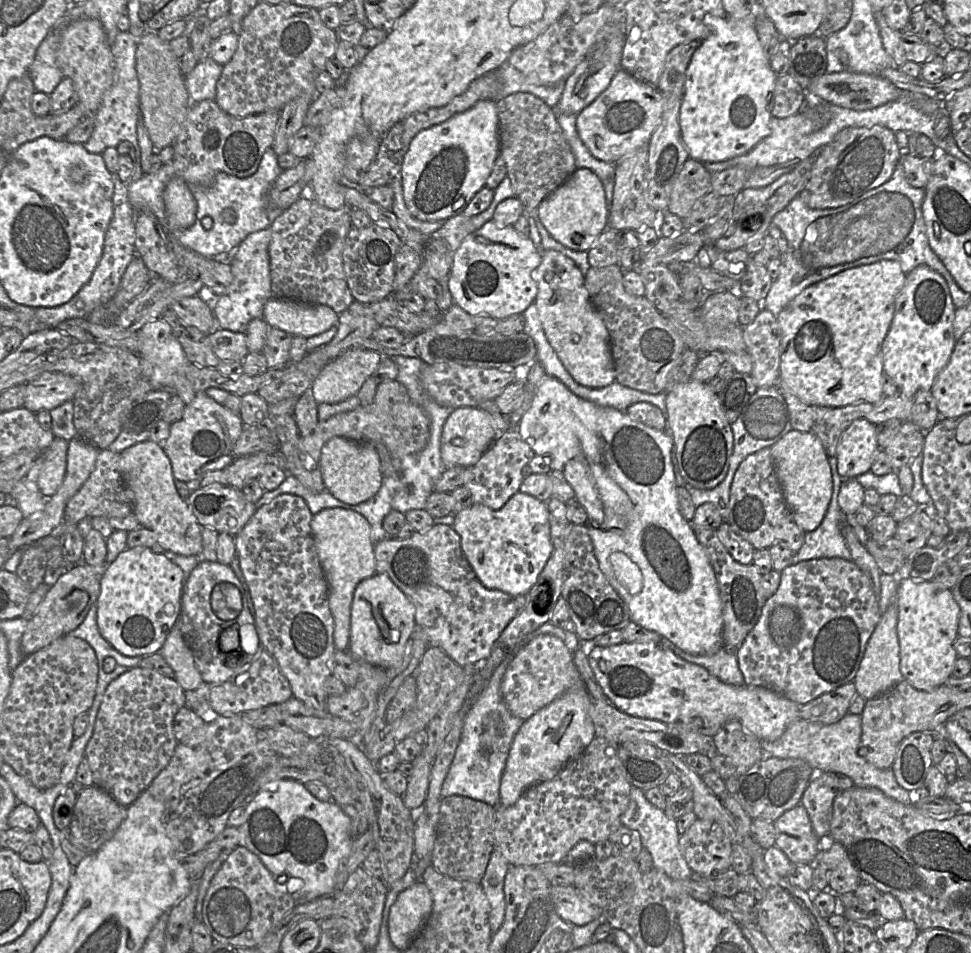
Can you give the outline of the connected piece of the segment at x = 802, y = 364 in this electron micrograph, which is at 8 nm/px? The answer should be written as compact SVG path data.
M880 260L841 271L805 288L777 315L781 329L778 389L812 406L845 407L879 403L882 394L882 343L889 330L895 299L906 274L895 260Z

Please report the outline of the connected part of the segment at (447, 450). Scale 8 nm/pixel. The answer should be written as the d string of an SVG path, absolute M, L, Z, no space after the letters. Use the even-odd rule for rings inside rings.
M466 406L452 411L447 418L441 438L441 458L447 469L475 465L498 437L492 416L479 407Z

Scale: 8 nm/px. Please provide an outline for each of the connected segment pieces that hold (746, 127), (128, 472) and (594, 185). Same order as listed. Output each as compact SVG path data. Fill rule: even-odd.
M711 14L704 15L703 23L711 34L701 41L686 69L679 125L689 157L700 162L720 162L747 153L770 135L777 74L764 54L753 25L729 16L722 18Z
M145 441L128 447L120 453L119 470L126 487L131 493L133 510L142 528L151 530L166 551L186 556L201 555L203 526L197 521L187 501L179 496L174 485L175 479L171 463L163 448L152 441Z
M577 168L561 186L540 202L537 212L550 235L574 251L588 251L608 226L604 187L598 176L588 168Z

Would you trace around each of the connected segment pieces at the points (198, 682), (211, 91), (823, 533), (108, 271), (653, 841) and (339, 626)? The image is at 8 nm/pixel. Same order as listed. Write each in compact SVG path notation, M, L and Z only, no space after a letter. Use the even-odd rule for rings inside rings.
M178 619L168 633L159 652L175 673L175 679L187 691L204 691L206 684L195 666L190 647L178 625Z
M208 56L199 61L190 73L183 76L192 102L215 99L216 84L222 69L223 65L215 62Z
M829 457L828 461L833 482L833 492L828 510L821 524L815 530L805 534L804 544L794 554L792 564L817 558L842 558L852 561L841 530L845 515L838 504L843 478L838 473L836 457Z
M115 175L113 183L113 216L105 234L101 258L90 280L65 304L35 309L37 319L49 328L57 328L61 322L68 319L86 318L95 308L111 301L127 266L136 256L134 248L136 211L128 199L127 183L123 183Z
M632 786L628 808L621 816L621 825L639 832L643 847L652 856L654 868L663 871L674 880L692 880L693 871L679 848L677 820L667 817L663 810L651 804L643 790Z
M335 507L313 515L311 530L318 559L329 586L329 607L334 618L334 645L337 650L346 651L350 641L351 604L355 588L359 582L376 573L375 543L371 538L370 524L364 516L355 511Z

